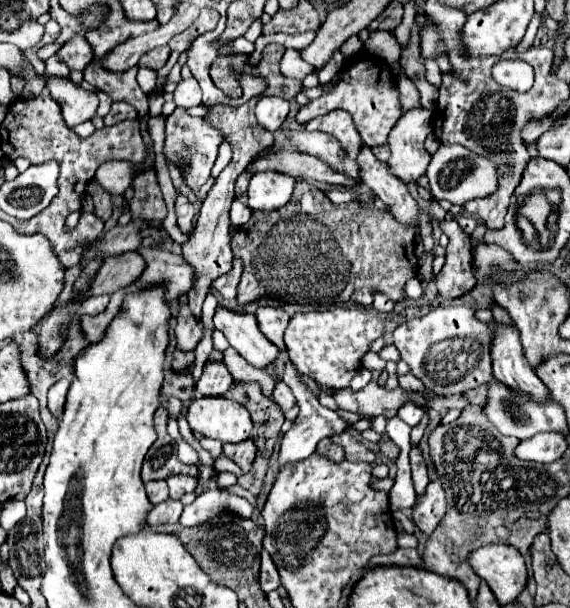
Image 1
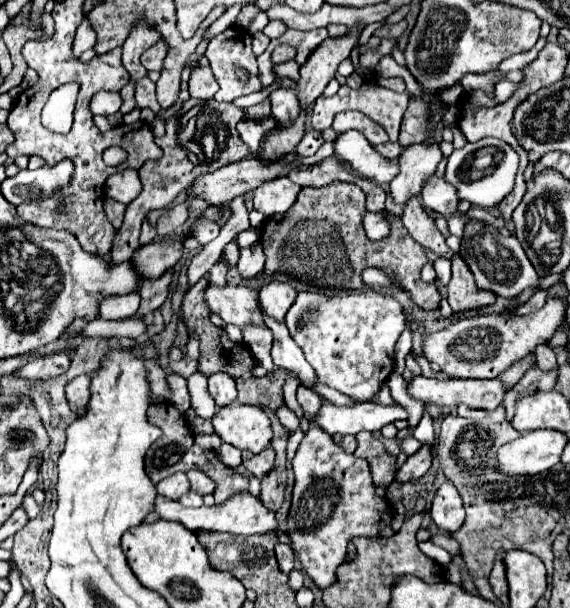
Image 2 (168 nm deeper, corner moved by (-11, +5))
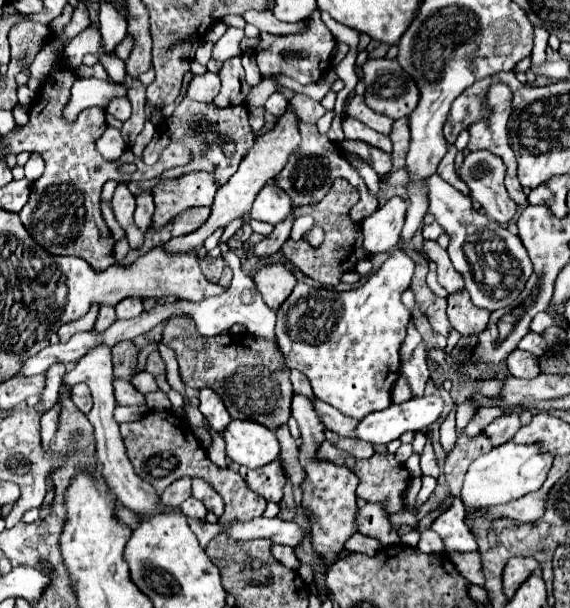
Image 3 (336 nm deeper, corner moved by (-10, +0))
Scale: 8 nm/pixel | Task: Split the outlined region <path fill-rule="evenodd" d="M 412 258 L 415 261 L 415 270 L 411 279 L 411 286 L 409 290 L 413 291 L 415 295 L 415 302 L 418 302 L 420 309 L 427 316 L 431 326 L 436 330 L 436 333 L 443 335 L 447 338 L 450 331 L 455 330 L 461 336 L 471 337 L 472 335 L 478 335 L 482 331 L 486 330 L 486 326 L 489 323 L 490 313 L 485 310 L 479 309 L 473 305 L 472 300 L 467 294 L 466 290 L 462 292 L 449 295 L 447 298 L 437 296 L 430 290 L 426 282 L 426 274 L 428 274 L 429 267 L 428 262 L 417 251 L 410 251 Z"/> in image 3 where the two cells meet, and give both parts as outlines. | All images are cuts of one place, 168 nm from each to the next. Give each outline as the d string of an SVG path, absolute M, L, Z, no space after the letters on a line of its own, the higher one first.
M410 251L415 261L415 270L411 279L409 290L415 295L415 302L418 302L420 309L427 316L431 326L436 333L447 338L453 327L447 316L447 298L437 296L430 290L426 282L428 274L428 262L417 251Z
M466 290L449 295L447 303L448 320L461 336L471 337L486 330L490 313L473 305Z

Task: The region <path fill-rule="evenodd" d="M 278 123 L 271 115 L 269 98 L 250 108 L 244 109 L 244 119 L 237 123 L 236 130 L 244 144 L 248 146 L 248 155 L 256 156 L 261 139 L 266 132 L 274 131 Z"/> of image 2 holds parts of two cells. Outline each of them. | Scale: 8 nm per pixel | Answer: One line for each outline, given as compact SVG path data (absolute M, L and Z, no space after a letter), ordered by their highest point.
M269 98L263 100L259 104L255 104L250 108L244 109L244 120L264 123L267 119L270 119L271 115L271 101Z
M270 117L270 119L267 119L264 123L247 121L244 119L237 123L237 133L241 140L243 140L244 144L248 146L249 156L258 155L257 151L259 150L261 139L263 139L266 132L274 131L277 125L278 123L273 119L273 117Z

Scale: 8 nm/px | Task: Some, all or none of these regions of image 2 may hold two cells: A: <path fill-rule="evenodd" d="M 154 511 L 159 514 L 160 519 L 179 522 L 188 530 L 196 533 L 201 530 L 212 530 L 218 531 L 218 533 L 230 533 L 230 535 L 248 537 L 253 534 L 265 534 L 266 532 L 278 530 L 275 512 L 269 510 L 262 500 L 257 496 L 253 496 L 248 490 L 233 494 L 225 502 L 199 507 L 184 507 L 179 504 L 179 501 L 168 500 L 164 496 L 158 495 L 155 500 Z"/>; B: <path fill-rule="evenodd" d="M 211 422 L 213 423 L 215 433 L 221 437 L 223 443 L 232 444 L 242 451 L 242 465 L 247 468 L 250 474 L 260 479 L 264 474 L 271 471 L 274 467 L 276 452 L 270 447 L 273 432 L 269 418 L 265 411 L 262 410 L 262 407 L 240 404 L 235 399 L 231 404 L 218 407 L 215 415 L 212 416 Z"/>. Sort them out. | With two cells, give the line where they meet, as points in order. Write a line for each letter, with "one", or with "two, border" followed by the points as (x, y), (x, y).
A: one
B: two, border (269, 447), (267, 446), (258, 452), (247, 449), (242, 451)

